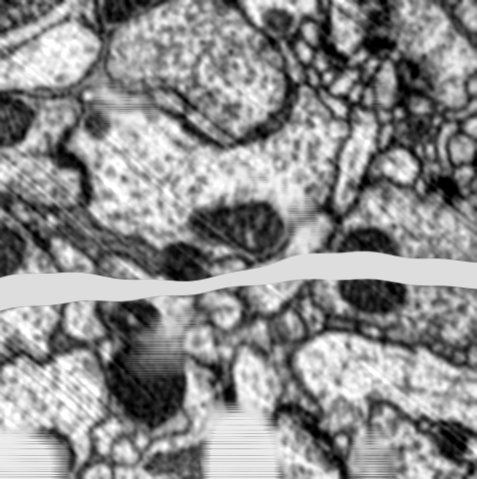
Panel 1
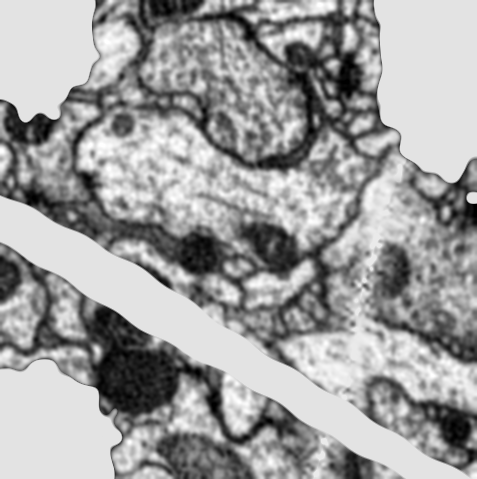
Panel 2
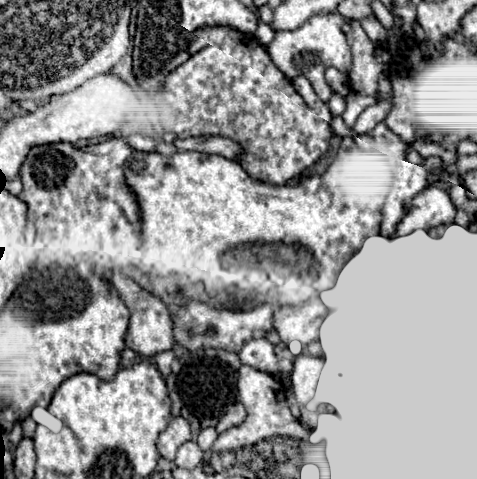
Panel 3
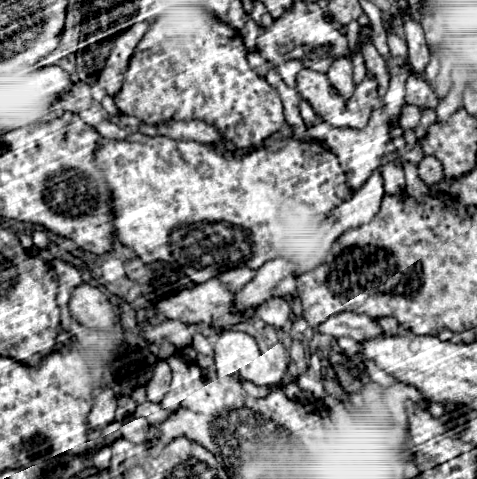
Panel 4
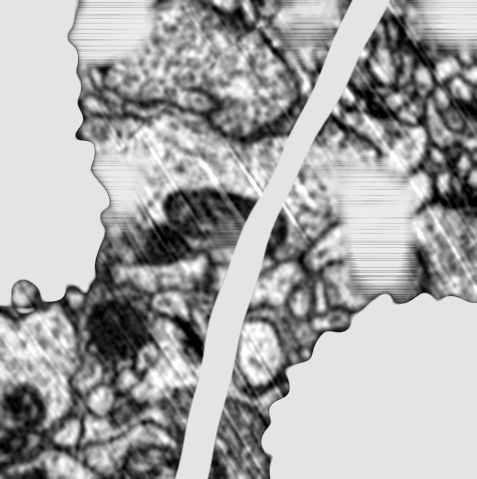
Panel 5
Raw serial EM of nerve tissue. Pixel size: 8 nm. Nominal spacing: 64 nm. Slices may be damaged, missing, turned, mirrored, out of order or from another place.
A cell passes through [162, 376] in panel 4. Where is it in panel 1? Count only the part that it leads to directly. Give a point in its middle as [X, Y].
[178, 423]

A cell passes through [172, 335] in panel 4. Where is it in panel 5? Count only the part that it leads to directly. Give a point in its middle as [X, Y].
[172, 304]

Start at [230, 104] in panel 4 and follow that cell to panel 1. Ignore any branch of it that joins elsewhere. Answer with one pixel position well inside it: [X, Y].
[233, 79]

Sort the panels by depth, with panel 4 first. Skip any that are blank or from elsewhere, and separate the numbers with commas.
4, 5, 3, 1, 2

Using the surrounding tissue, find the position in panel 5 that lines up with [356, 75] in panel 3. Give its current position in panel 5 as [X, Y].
[373, 61]

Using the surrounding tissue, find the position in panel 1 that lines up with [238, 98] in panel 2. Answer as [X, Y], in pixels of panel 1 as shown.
[212, 76]

